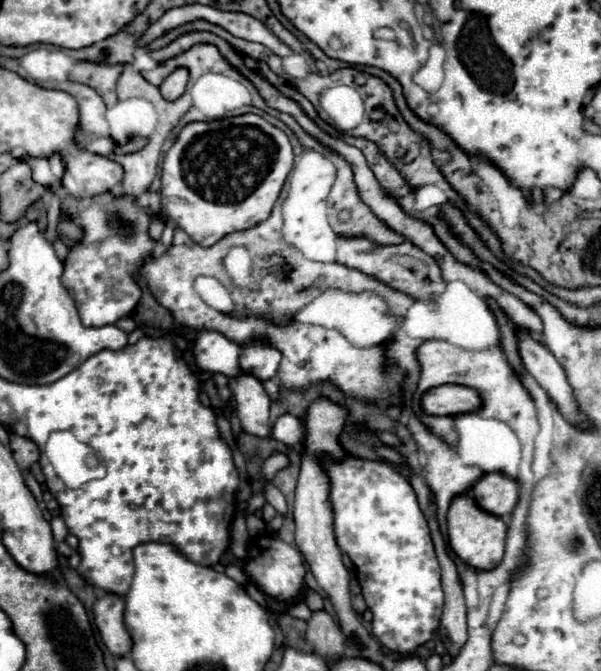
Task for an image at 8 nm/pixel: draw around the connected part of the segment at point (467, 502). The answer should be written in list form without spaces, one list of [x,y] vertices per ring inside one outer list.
[[[456,495],[450,503],[448,511],[448,539],[450,547],[456,555],[460,555],[470,567],[496,567],[504,555],[504,541],[506,541],[506,523],[502,517],[496,517],[484,509],[478,507],[478,503],[464,495]]]

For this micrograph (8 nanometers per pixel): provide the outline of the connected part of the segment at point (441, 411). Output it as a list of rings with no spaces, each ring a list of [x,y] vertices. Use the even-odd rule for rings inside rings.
[[[440,385],[422,397],[422,407],[430,415],[462,415],[482,409],[482,397],[472,387]]]

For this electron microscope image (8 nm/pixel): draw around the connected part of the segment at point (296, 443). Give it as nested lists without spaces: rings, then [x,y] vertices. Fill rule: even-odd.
[[[284,413],[278,417],[278,427],[272,427],[272,437],[280,443],[286,443],[290,447],[300,447],[300,439],[304,437],[304,429],[298,421],[298,417]]]

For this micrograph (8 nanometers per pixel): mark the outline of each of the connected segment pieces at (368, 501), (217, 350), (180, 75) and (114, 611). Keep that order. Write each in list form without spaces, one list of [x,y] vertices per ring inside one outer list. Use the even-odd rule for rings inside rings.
[[[348,455],[342,463],[326,461],[326,471],[332,479],[332,505],[336,511],[336,541],[350,555],[358,569],[358,581],[364,601],[374,613],[372,631],[380,643],[400,655],[410,655],[418,645],[430,641],[440,627],[444,593],[440,587],[440,565],[432,545],[428,521],[418,507],[416,493],[408,479],[390,463],[366,461]]]
[[[200,331],[194,341],[194,361],[204,371],[218,371],[226,377],[236,377],[240,345],[232,343],[218,331]]]
[[[178,67],[176,71],[172,71],[164,83],[160,85],[160,93],[164,95],[164,99],[178,99],[184,89],[186,89],[186,83],[188,83],[188,69],[186,67]]]
[[[104,593],[94,603],[94,621],[104,645],[112,655],[126,655],[132,647],[124,631],[124,599],[116,593]]]

